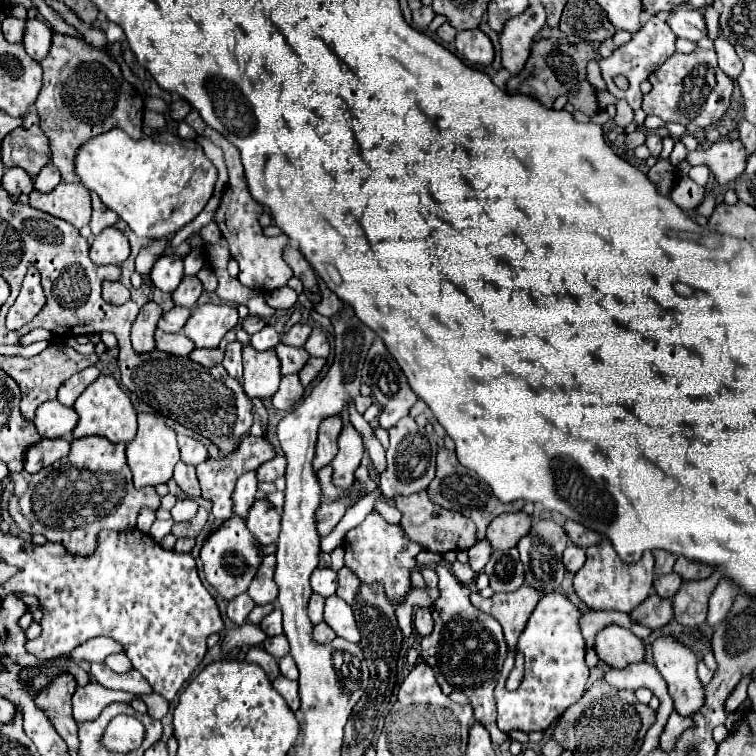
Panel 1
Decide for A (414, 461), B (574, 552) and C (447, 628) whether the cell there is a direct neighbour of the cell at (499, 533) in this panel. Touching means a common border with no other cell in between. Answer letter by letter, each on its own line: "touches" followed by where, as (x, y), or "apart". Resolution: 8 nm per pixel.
A: apart
B: apart
C: apart

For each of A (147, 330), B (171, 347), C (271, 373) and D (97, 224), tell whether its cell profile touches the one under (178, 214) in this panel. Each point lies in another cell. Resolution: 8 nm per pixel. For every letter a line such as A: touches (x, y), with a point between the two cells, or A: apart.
A: apart
B: apart
C: apart
D: touches (105, 204)

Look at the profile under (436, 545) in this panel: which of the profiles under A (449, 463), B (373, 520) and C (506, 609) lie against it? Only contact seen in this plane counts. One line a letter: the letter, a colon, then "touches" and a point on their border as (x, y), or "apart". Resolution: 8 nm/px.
A: touches (456, 510)
B: touches (407, 537)
C: apart

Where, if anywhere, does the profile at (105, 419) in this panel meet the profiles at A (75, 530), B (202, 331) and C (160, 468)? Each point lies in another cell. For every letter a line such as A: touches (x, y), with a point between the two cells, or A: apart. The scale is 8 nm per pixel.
A: touches (101, 436)
B: apart
C: touches (136, 429)

